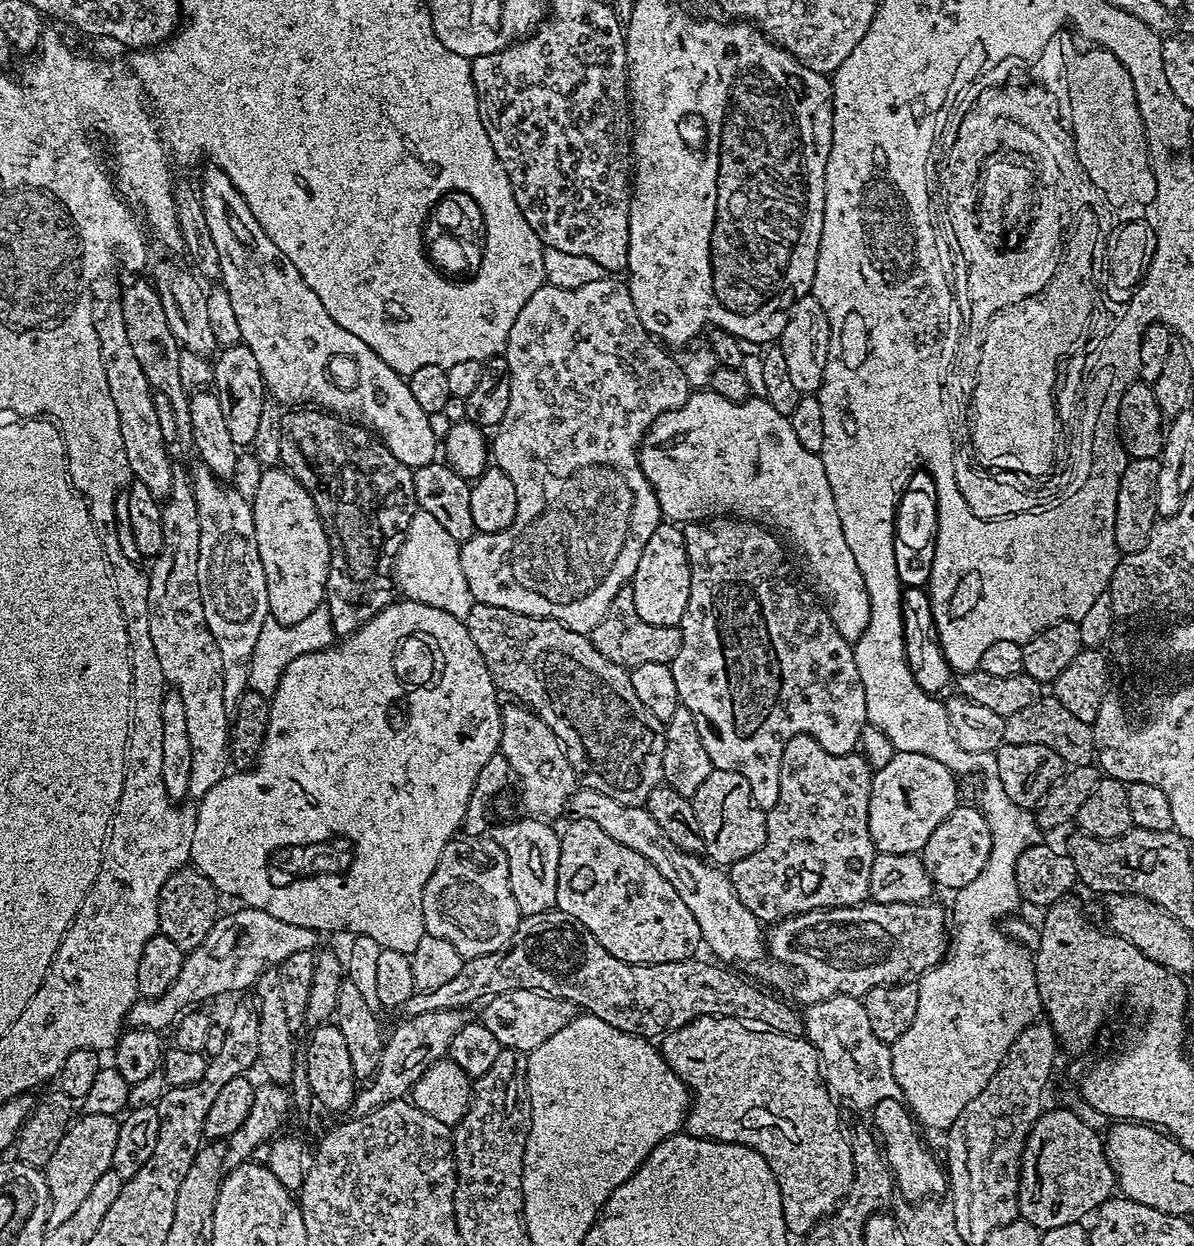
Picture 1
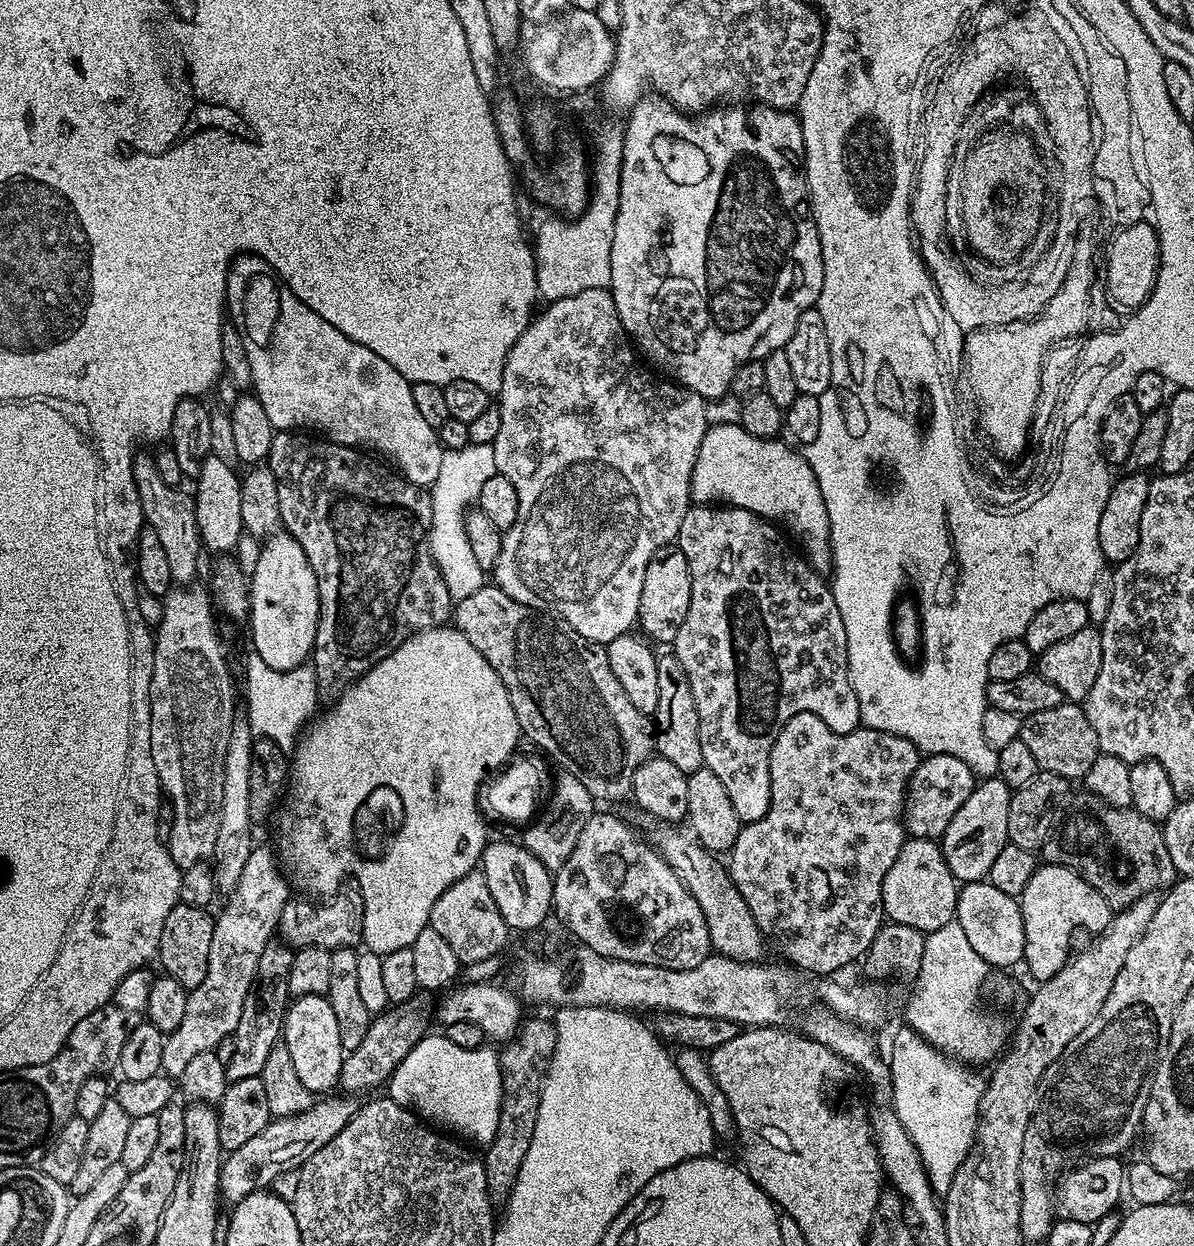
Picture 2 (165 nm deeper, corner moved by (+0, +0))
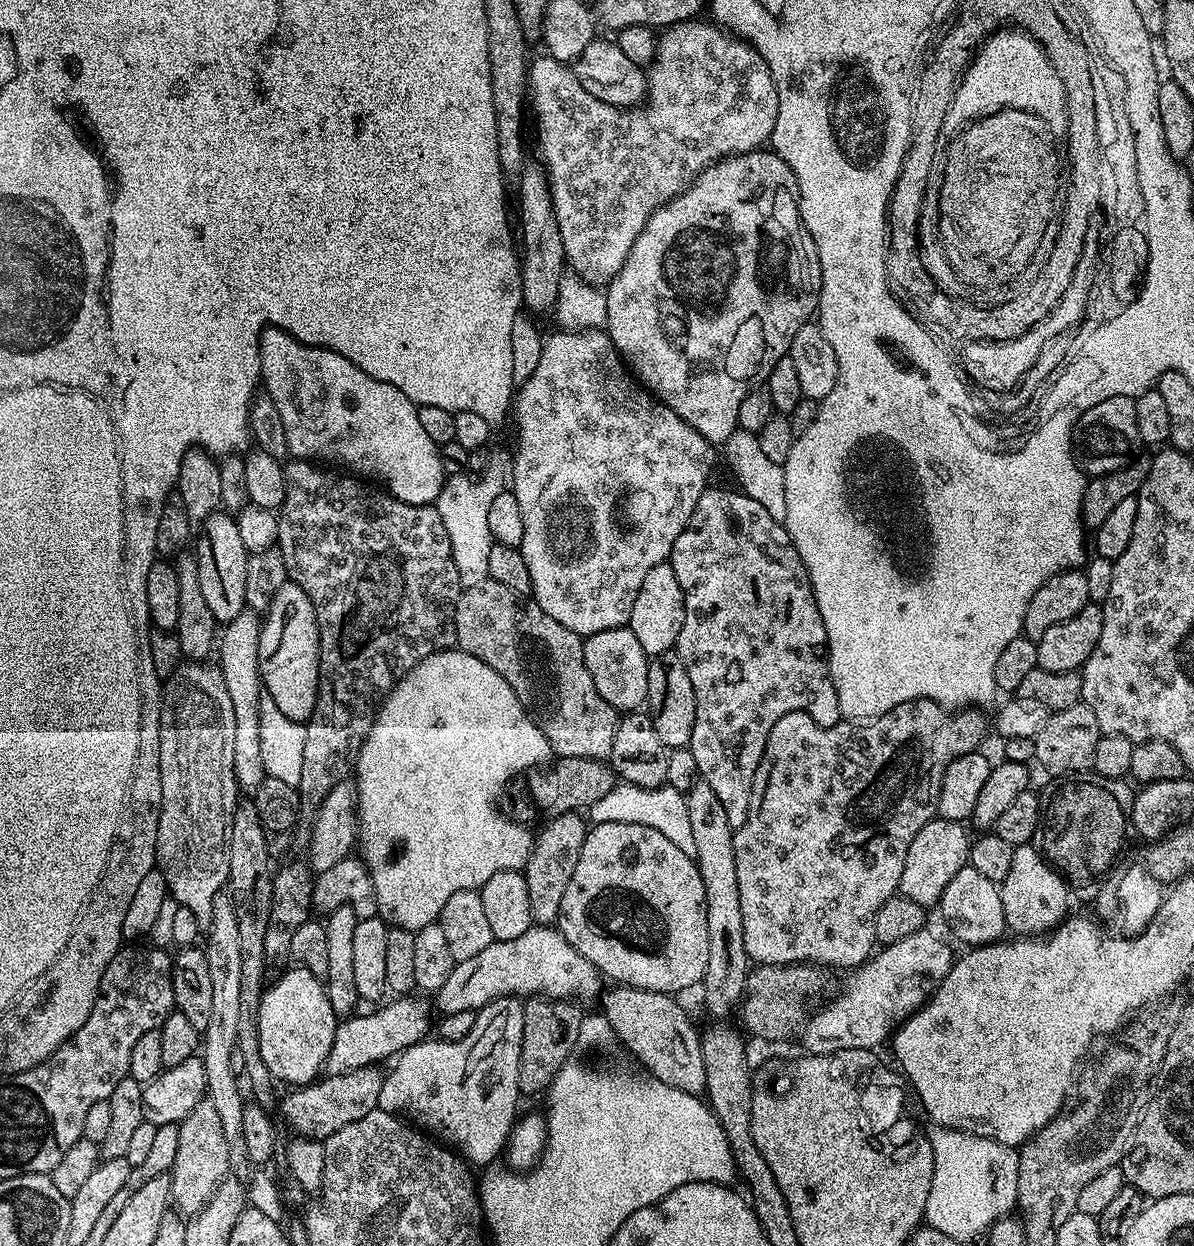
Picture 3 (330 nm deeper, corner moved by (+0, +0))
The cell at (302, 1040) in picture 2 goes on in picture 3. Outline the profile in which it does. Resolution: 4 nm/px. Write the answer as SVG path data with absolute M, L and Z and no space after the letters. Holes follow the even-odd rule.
M299 966L284 971L288 970L263 990L257 1016L258 1043L262 1061L273 1078L285 1080L288 1086L303 1086L321 1075L334 1042L338 1017L330 1006L330 998L326 998L321 977Z

